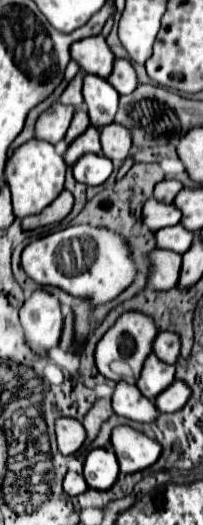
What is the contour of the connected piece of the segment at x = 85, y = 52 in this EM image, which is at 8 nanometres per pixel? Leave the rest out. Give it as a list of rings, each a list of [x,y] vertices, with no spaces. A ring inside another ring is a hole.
[[[101,34],[83,38],[71,44],[71,58],[79,64],[79,68],[87,74],[97,74],[101,78],[109,76],[113,68],[113,52],[107,48],[105,38]]]

